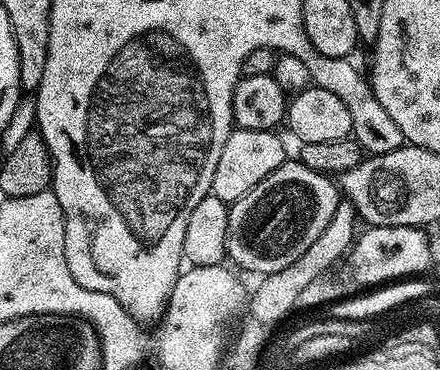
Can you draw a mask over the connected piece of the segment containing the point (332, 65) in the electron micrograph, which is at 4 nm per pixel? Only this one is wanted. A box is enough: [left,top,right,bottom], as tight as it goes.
[313,56,405,156]

